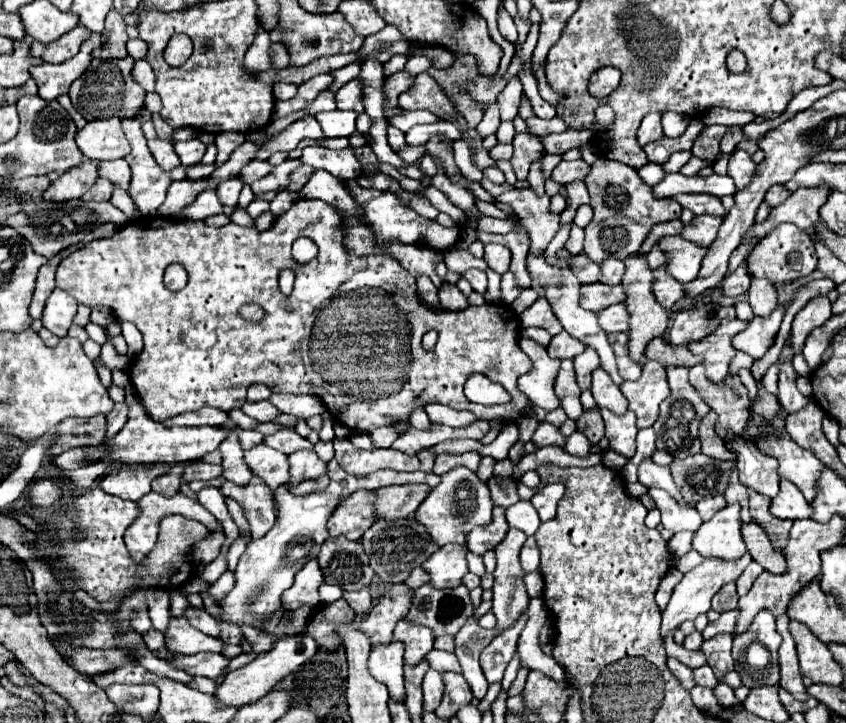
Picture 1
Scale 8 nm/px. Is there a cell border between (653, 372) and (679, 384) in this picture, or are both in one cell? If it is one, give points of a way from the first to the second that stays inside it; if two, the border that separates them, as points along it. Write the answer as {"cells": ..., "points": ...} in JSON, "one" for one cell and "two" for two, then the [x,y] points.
{"cells":"two","points":[[653,427],[654,422],[656,422],[659,416],[660,404],[671,394],[666,367]]}

